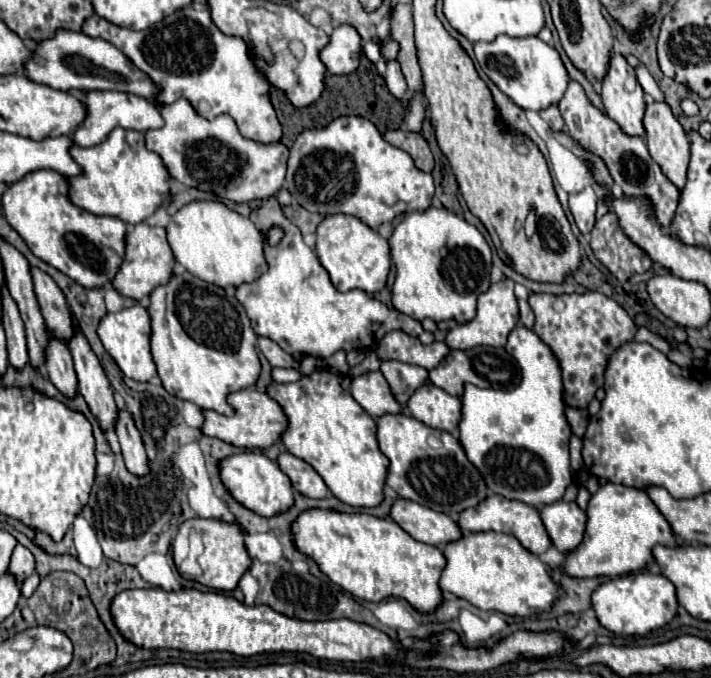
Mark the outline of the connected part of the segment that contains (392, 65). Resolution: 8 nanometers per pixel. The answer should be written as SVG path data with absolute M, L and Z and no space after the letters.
M388 61L386 85L388 85L390 93L408 107L408 101L404 101L404 95L406 95L406 91L408 91L408 85L406 85L406 81L404 81L404 77L402 77L402 71L400 71L398 61Z

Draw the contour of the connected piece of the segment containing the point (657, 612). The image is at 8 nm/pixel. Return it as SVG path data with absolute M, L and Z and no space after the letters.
M638 571L618 575L598 585L598 589L592 593L592 609L600 625L616 635L646 635L654 629L664 627L676 615L678 601L676 589L666 577Z

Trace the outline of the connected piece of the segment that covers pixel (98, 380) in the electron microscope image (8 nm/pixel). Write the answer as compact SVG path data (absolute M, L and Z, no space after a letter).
M74 319L76 335L68 343L70 353L74 357L74 369L78 375L78 391L86 399L92 415L98 419L104 433L114 431L116 417L118 417L118 405L114 401L114 391L110 387L110 381L106 379L96 355L92 353L86 337L82 335L76 319Z

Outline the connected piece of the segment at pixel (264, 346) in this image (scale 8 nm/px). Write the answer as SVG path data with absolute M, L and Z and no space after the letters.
M260 337L258 339L258 349L262 351L262 355L268 359L268 363L272 367L298 367L298 361L288 355L286 351L282 351L272 339L266 339L266 337Z

